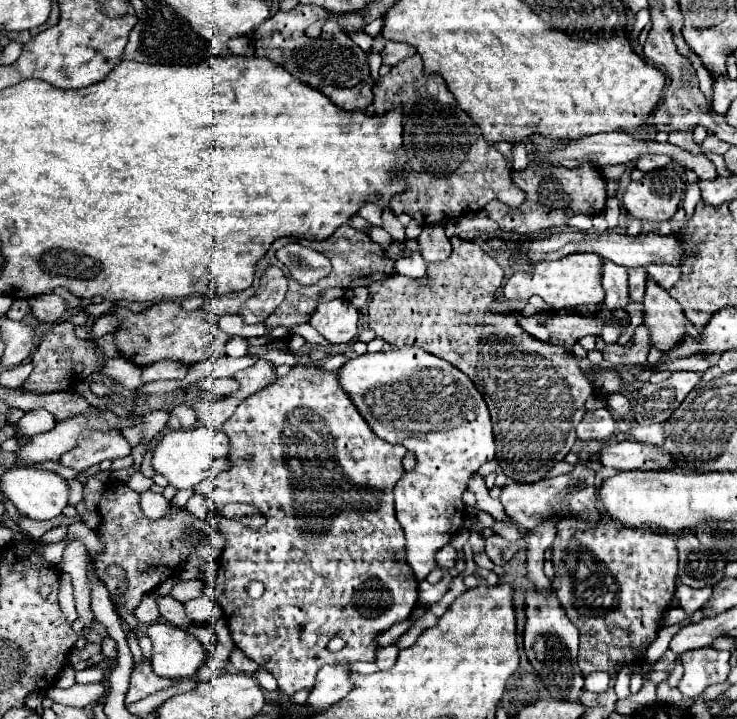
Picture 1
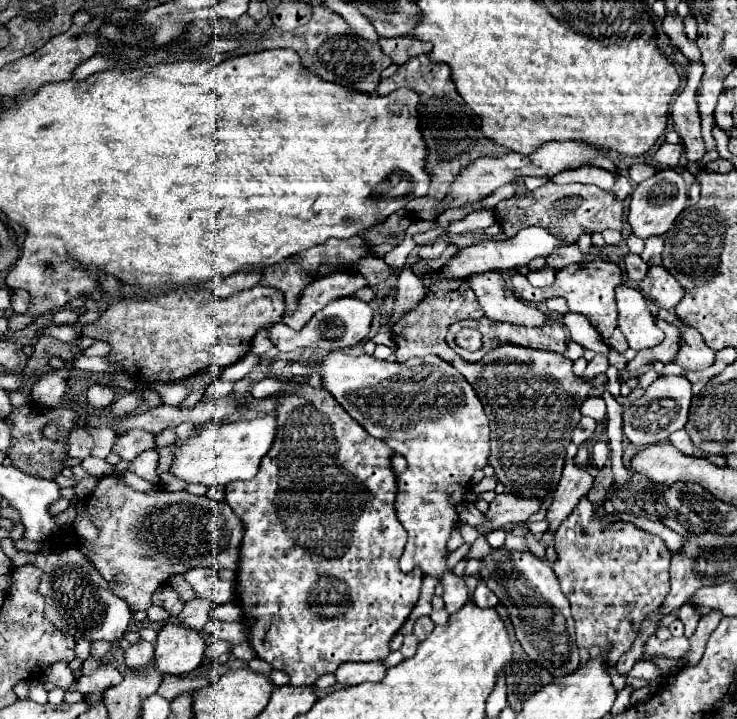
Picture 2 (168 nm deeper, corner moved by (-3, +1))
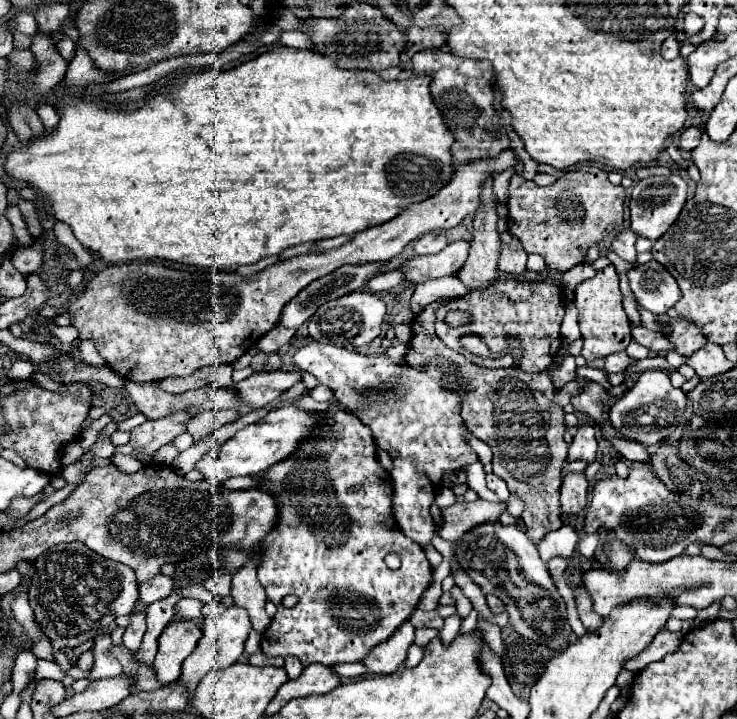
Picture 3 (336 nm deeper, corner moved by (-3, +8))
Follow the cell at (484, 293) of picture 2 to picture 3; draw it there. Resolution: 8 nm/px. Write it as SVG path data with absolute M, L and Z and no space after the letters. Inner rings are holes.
M492 181L484 187L484 209L474 217L474 239L472 239L472 253L466 265L460 269L458 279L470 289L486 289L488 285L496 283L500 277L498 271L498 257L500 257L500 235L496 229L496 211L492 209L492 201L496 195L492 193Z

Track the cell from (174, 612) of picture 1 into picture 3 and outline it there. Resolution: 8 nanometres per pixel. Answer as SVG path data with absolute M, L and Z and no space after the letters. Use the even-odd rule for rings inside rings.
M156 575L152 581L140 585L140 601L144 605L152 605L154 601L160 601L160 599L166 599L174 589L174 581L166 575Z

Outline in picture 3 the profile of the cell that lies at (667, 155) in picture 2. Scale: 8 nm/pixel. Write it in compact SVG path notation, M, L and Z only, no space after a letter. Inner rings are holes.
M688 127L688 129L684 129L682 133L680 133L680 139L678 139L678 147L682 149L682 151L690 151L692 147L696 147L698 145L698 141L700 141L700 127Z

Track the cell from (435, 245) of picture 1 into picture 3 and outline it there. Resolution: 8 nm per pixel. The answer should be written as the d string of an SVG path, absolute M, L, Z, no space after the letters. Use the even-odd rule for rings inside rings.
M428 233L414 243L414 251L416 255L430 255L430 253L442 251L446 245L448 245L448 240L444 234Z

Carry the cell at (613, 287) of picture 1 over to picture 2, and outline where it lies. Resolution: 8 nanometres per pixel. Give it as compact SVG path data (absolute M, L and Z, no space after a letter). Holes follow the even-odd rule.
M626 286L616 288L616 302L618 302L618 326L632 350L652 348L662 342L664 334L654 324L654 316L648 310L648 302L638 290Z

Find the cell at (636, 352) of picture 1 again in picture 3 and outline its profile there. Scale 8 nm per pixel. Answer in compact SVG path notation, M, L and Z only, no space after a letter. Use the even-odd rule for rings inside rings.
M664 315L658 317L658 323L670 325L670 331L664 335L668 341L672 341L674 351L678 355L692 355L696 349L700 349L706 343L706 337L700 333L700 329L696 329L696 325L692 325L692 321L684 321L682 323L672 323L668 321Z

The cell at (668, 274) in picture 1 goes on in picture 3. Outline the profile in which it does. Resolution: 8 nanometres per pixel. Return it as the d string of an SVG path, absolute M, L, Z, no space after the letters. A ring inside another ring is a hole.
M658 261L636 265L628 271L628 279L638 305L654 315L666 313L682 297L676 279Z

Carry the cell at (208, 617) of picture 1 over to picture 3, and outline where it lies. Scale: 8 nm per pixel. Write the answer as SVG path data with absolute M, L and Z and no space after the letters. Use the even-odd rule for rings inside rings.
M180 599L176 605L176 617L180 619L200 619L200 609L202 609L202 601L198 599Z

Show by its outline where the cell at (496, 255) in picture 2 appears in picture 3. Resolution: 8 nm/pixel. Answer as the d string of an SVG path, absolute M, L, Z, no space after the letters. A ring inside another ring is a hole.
M456 241L446 245L436 255L424 255L424 257L412 257L404 263L406 269L406 281L414 283L426 283L430 279L440 279L446 275L456 275L470 253L468 241Z

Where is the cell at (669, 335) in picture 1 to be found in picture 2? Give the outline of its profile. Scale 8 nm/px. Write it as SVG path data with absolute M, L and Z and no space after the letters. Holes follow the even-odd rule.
M680 326L680 332L682 332L682 346L674 360L676 364L680 364L690 372L700 372L716 362L716 352L704 344L700 332L694 332L688 326L686 328Z

